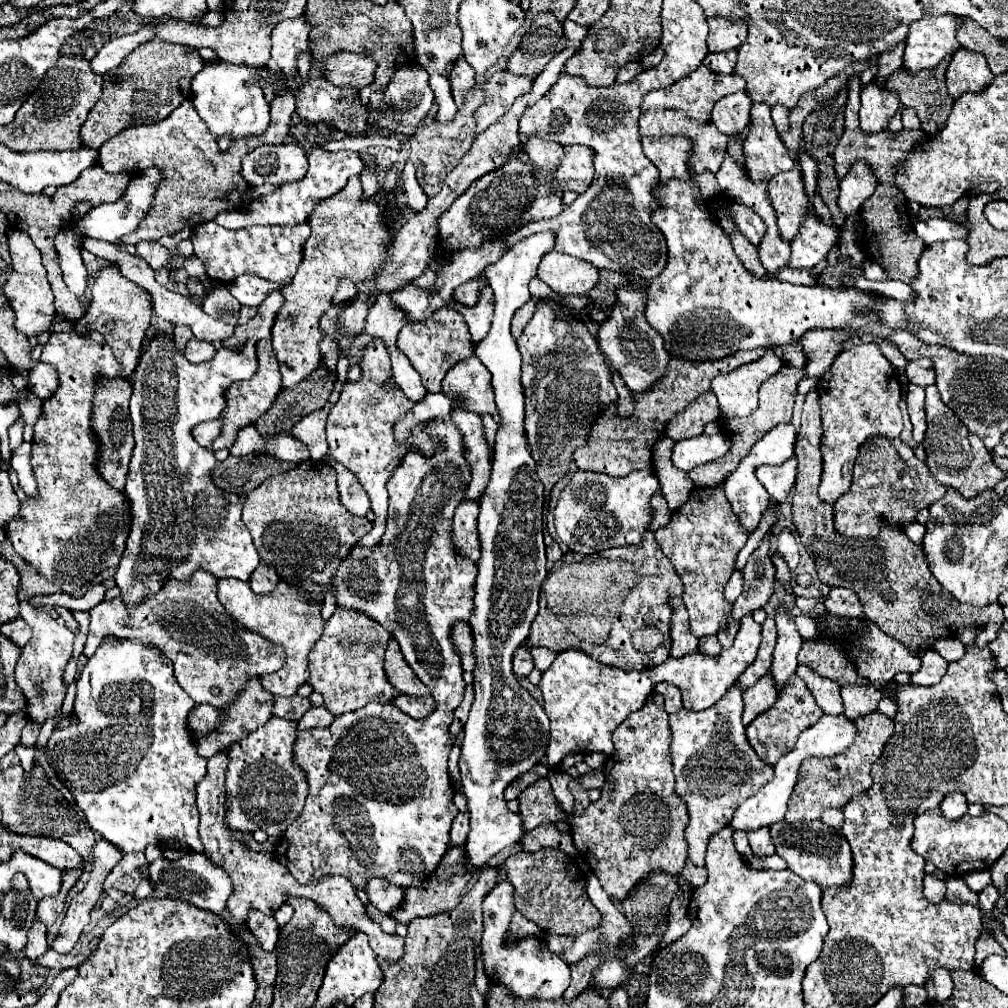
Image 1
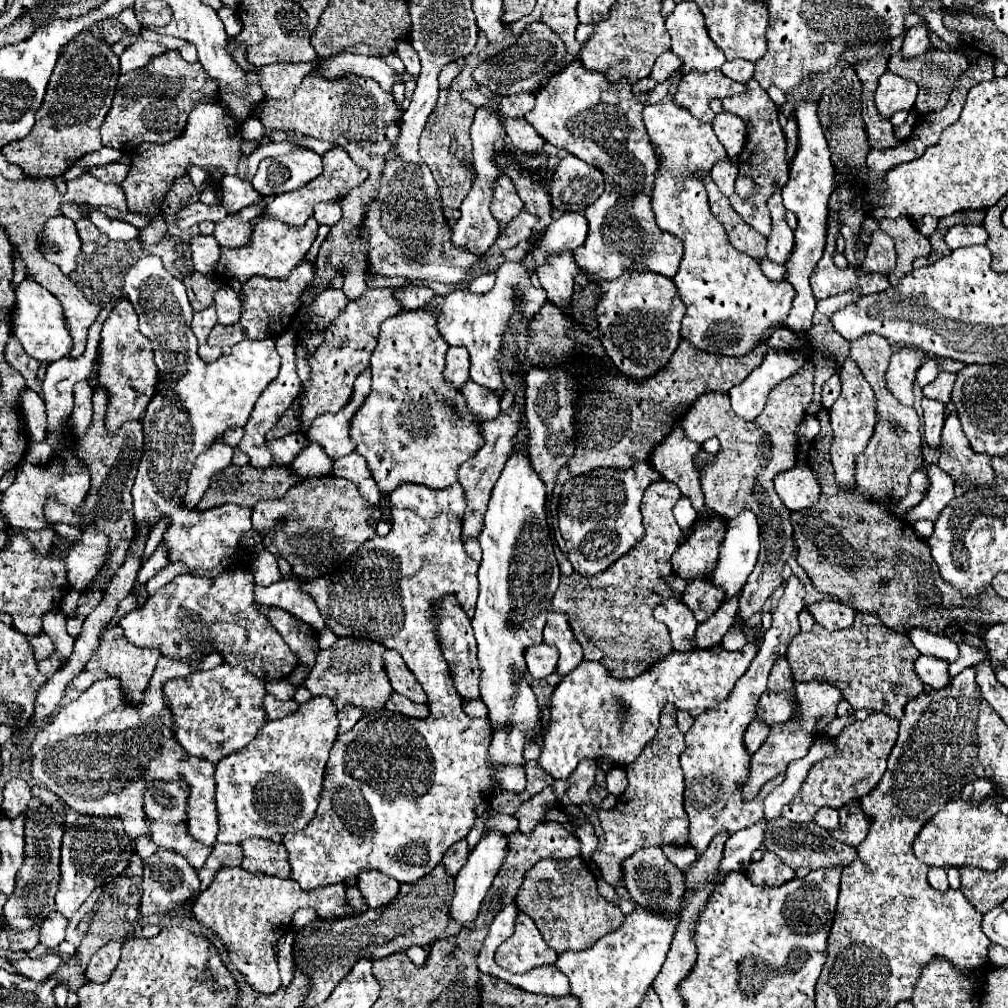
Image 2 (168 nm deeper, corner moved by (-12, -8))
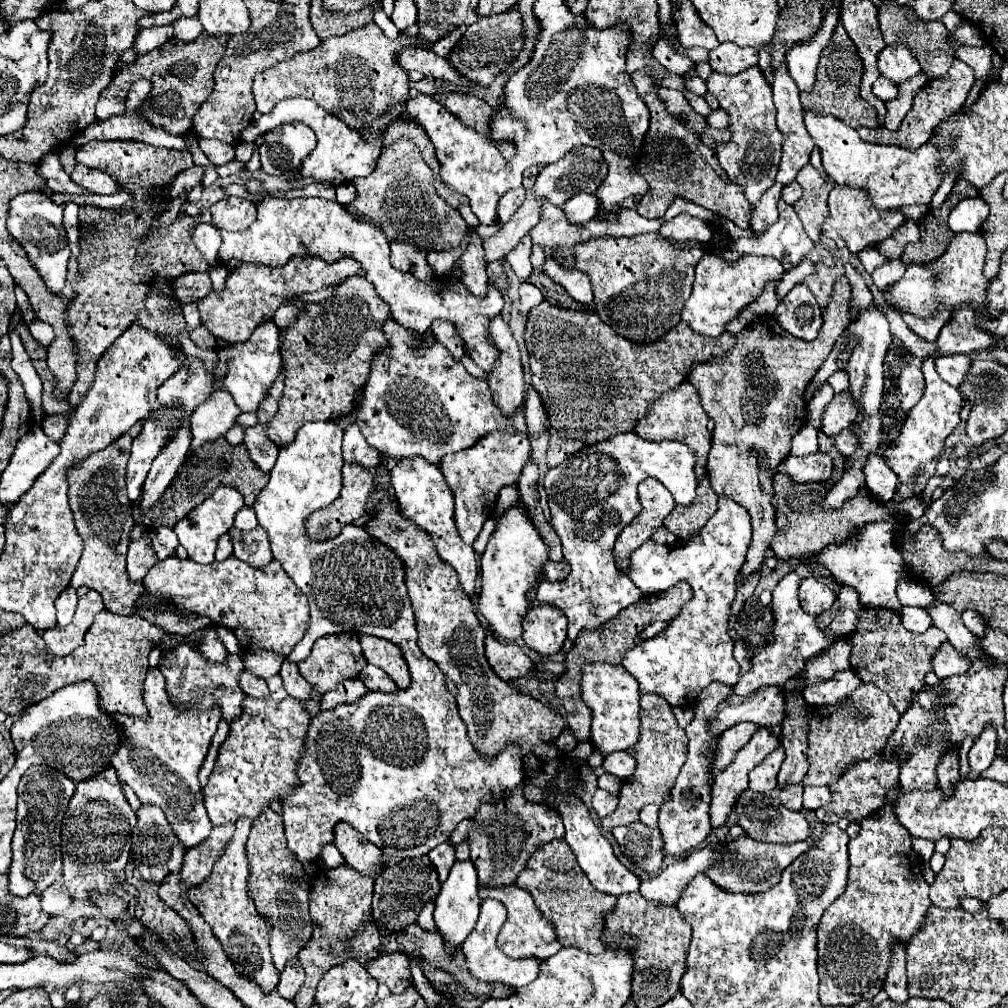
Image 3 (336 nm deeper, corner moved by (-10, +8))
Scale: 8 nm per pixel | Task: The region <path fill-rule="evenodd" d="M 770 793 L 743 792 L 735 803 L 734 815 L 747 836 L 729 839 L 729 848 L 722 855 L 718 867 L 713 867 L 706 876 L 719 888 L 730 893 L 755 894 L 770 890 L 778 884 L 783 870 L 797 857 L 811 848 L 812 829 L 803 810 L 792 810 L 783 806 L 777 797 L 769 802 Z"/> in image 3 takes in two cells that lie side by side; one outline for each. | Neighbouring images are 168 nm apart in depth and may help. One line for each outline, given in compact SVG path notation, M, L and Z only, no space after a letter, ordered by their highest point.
M750 789L739 796L733 814L738 818L738 824L745 829L746 834L759 842L772 844L794 844L808 840L812 835L812 829L803 810L786 808L777 797L773 797L773 802L769 802L771 797L770 793L753 792Z
M749 835L729 839L729 848L722 855L718 867L713 867L706 876L711 878L719 888L730 893L755 894L770 890L773 885L778 884L783 870L797 857L801 856L811 848L811 837L803 842L794 844L772 844L770 842L759 842Z

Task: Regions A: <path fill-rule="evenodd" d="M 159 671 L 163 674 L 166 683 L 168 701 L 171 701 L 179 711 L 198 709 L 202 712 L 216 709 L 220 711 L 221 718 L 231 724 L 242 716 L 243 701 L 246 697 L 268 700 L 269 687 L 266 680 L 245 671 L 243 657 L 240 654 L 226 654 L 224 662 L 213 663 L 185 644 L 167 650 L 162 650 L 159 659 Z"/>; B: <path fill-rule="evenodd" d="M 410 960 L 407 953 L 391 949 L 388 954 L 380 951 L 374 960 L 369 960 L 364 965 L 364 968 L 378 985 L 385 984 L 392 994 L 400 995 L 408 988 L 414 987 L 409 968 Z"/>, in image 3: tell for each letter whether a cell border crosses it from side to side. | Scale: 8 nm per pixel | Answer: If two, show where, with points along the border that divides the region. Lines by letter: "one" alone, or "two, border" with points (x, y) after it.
A: two, border (244, 670), (238, 677), (238, 685), (246, 696)
B: one

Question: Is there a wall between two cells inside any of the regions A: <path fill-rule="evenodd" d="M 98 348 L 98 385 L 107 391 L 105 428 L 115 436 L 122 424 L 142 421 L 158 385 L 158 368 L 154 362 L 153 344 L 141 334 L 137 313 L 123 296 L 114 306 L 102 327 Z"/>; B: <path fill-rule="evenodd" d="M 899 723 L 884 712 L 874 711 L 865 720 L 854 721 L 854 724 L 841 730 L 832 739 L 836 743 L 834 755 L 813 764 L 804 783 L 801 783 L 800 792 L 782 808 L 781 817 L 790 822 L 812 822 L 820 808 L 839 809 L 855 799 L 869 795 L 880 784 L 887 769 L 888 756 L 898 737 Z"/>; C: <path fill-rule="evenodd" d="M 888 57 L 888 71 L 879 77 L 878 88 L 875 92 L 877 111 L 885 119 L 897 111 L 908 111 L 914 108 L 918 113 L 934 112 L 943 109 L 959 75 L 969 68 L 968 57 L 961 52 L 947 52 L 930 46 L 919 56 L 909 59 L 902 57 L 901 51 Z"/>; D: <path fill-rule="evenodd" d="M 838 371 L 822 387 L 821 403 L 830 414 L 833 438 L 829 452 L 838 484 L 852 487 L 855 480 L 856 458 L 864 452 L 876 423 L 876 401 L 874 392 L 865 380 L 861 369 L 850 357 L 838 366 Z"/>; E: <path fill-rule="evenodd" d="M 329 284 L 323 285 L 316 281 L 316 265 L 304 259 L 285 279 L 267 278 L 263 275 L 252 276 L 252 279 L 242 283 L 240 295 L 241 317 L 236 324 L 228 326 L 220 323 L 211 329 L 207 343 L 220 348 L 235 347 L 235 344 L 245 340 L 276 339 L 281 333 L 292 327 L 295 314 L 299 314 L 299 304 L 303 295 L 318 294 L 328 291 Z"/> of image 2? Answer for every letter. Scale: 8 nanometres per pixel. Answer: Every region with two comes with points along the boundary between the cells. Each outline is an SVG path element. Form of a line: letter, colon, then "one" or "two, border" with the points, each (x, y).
A: one
B: one
C: two, border (888, 71), (890, 70), (898, 75), (912, 79), (916, 83), (917, 93), (914, 106)
D: two, border (837, 372), (841, 389), (829, 410)
E: one

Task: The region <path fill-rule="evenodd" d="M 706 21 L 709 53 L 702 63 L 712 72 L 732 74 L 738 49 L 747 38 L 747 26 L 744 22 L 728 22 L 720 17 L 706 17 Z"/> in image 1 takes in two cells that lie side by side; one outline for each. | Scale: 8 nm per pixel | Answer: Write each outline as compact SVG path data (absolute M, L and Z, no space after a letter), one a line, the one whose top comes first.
M706 17L709 53L739 49L744 44L748 29L744 22L728 22L720 17Z
M732 49L723 52L707 53L707 57L703 60L703 65L712 72L718 74L732 74L737 61L738 49Z

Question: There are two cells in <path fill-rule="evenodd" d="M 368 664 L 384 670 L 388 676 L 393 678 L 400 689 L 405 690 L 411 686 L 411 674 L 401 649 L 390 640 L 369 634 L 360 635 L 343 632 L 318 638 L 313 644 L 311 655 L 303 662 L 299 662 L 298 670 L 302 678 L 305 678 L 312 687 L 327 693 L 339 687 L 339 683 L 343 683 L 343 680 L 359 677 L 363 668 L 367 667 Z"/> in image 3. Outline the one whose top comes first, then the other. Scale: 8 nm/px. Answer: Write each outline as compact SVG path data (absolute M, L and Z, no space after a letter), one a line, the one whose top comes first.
M343 632L318 638L313 644L311 655L303 662L299 662L298 670L302 678L305 678L312 687L327 693L339 687L339 683L343 683L343 680L359 677L367 665L367 659L361 648L360 634Z
M369 634L360 635L360 643L368 664L384 670L400 689L405 690L411 686L411 674L407 662L396 644Z

